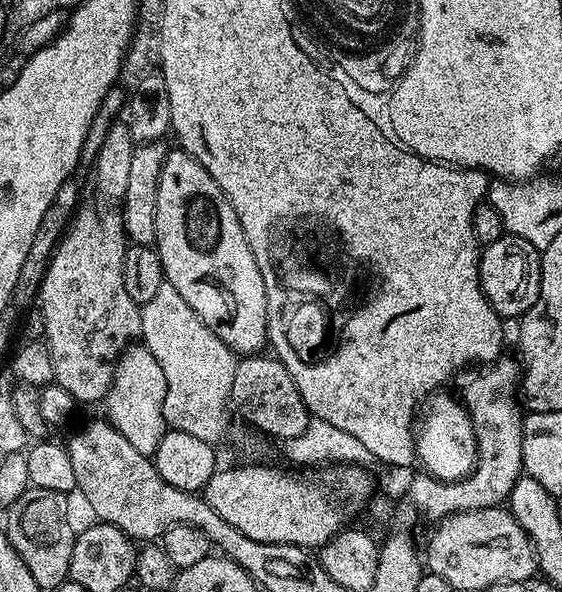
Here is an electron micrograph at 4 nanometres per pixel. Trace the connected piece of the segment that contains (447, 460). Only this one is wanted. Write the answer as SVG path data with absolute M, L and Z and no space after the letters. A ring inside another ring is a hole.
M436 392L427 399L418 429L415 435L415 457L431 477L443 482L454 482L474 470L478 462L474 425L465 405L452 398L446 392ZM426 410L426 412L425 412Z

